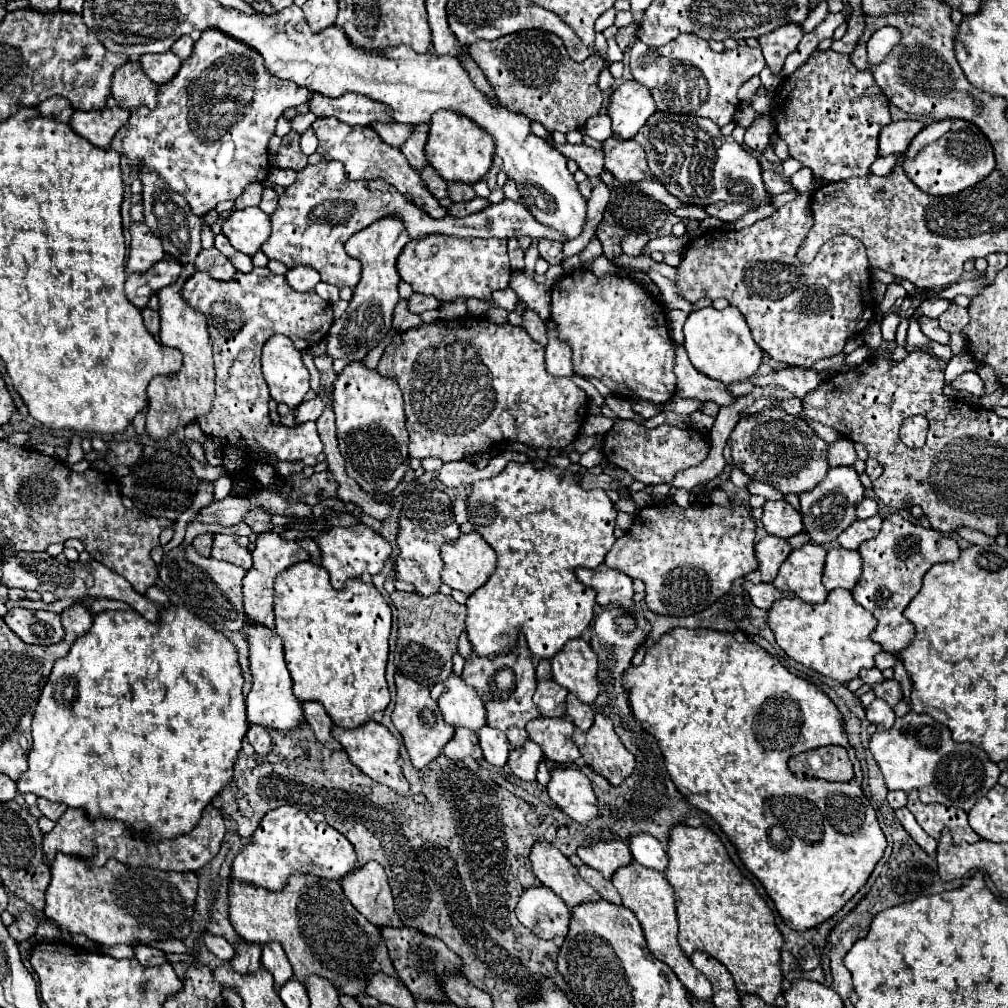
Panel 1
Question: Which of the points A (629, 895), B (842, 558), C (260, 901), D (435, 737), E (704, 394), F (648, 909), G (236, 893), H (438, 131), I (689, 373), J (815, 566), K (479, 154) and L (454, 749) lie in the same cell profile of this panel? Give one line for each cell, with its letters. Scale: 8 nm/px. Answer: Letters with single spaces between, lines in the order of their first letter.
A F
B
C G
D
E I
H K
J
L

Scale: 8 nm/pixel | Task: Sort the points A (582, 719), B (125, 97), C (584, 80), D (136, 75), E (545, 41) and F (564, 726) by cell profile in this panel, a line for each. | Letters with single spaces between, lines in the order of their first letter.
A
B D
C E
F

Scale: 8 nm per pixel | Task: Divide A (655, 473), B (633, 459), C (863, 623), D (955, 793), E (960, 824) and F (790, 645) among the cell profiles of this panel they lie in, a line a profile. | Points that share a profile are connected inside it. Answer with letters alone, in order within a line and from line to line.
A B
C F
D
E

